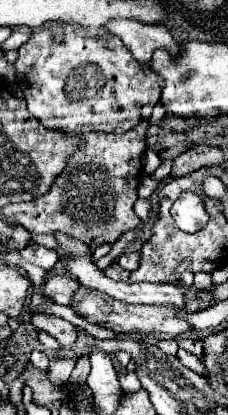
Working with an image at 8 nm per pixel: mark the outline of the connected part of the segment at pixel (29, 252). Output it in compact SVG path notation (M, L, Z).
M31 243L31 245L27 245L25 249L21 249L19 253L21 253L27 261L31 261L33 265L43 267L45 271L49 271L49 269L59 261L59 257L57 257L57 253L55 253L53 249L47 249L47 247L39 245L39 243Z

